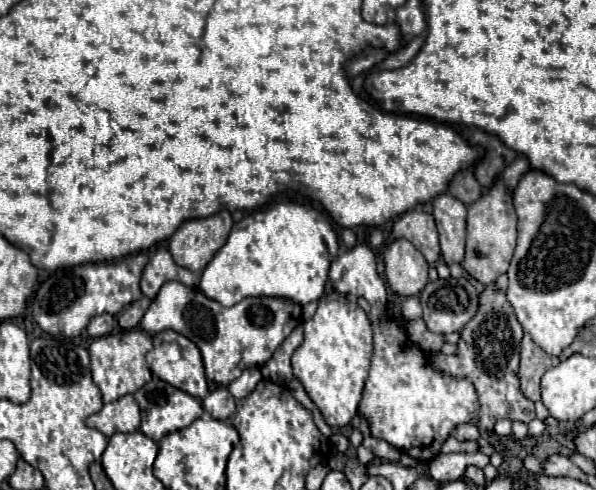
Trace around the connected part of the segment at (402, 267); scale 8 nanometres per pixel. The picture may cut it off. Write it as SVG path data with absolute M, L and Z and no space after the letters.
M398 239L390 243L384 251L384 263L386 281L396 295L414 297L426 287L428 263L410 241Z

